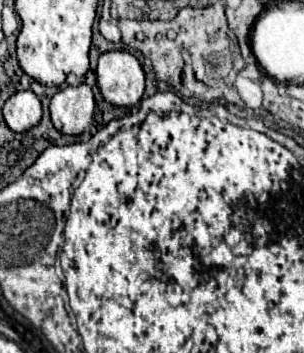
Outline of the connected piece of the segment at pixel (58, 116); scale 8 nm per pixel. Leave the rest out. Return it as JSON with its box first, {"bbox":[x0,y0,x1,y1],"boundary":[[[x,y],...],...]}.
{"bbox":[49,85,95,135],"boundary":[[[89,85],[65,87],[57,91],[49,103],[51,121],[57,131],[65,135],[81,135],[93,123],[95,99]]]}

